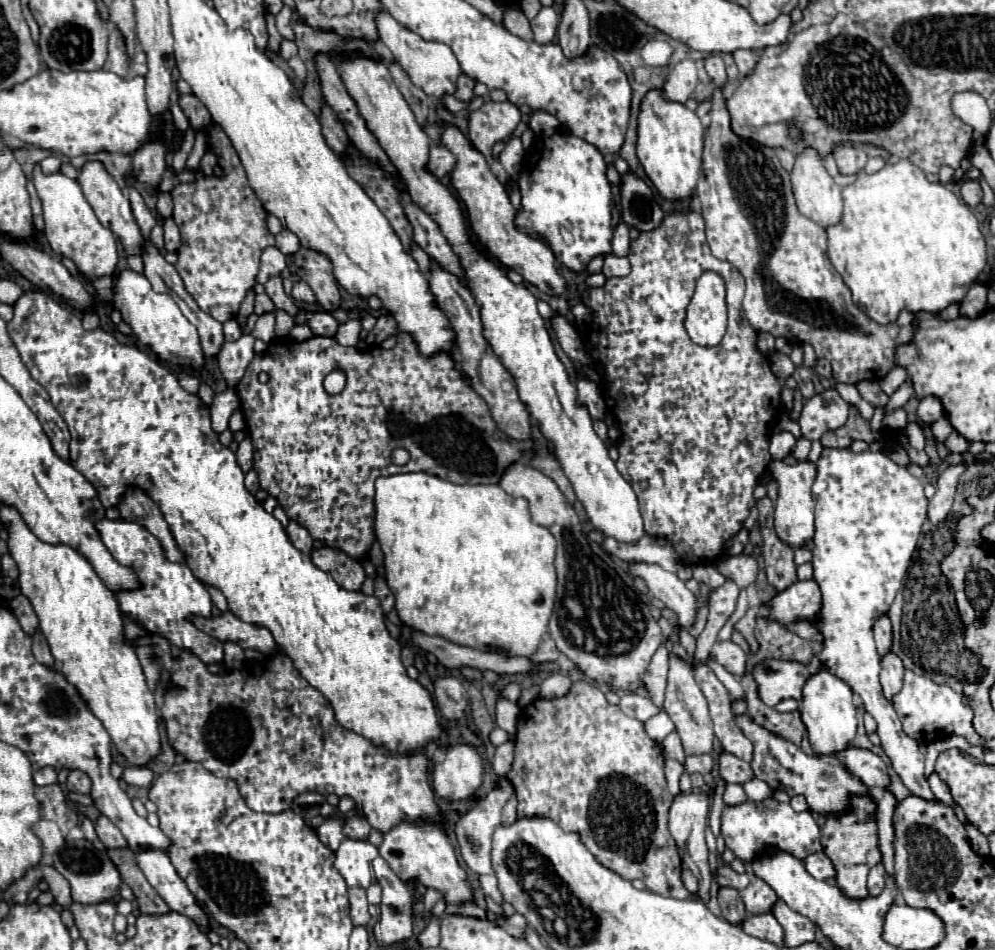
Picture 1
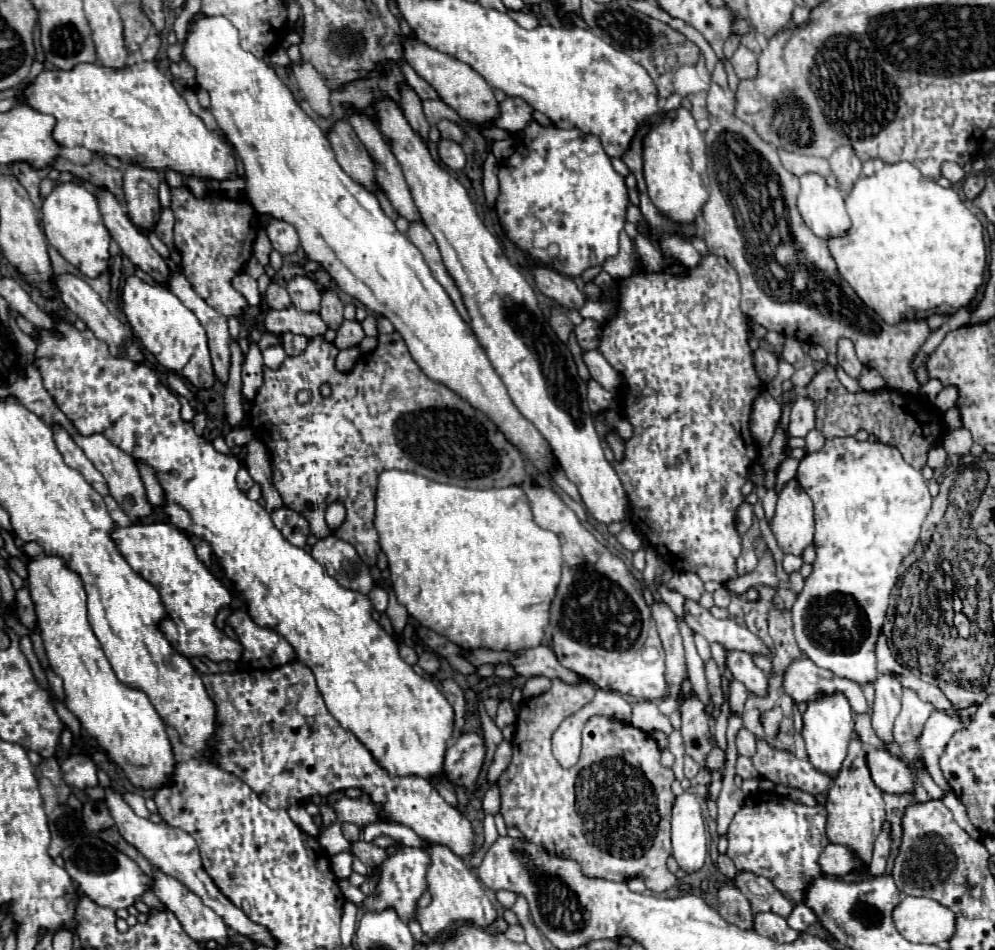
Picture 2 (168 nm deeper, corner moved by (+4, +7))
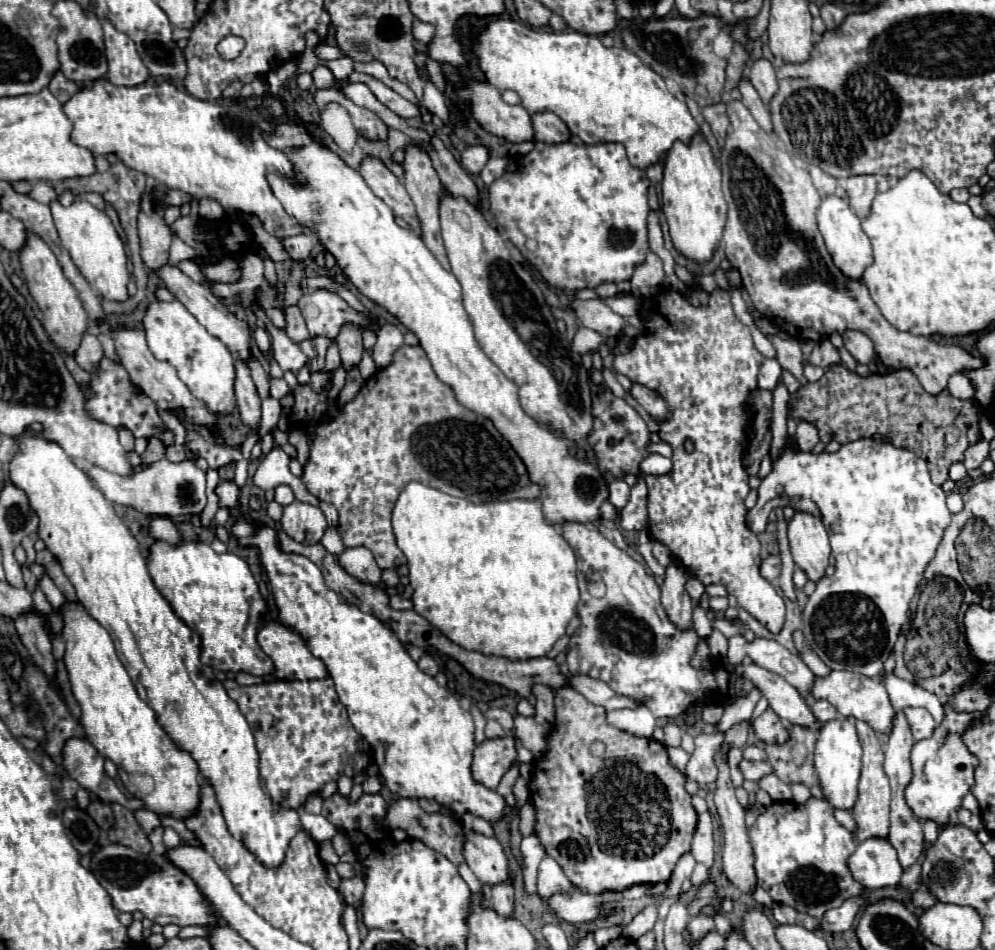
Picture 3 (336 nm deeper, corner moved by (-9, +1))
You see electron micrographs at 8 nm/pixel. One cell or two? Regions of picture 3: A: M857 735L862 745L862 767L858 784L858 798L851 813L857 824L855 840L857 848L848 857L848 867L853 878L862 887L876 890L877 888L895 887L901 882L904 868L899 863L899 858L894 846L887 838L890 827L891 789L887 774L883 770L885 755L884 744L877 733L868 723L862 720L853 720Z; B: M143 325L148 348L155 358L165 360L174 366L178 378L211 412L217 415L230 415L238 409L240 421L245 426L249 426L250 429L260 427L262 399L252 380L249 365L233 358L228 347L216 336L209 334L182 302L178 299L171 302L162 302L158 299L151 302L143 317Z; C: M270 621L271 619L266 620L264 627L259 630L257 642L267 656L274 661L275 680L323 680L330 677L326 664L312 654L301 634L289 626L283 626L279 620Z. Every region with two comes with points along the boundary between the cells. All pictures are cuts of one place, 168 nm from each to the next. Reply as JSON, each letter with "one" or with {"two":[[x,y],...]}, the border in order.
{"A":{"two":[[886,837],[870,836],[857,843]]},"B":{"two":[[235,359],[234,399],[237,408]]},"C":"one"}

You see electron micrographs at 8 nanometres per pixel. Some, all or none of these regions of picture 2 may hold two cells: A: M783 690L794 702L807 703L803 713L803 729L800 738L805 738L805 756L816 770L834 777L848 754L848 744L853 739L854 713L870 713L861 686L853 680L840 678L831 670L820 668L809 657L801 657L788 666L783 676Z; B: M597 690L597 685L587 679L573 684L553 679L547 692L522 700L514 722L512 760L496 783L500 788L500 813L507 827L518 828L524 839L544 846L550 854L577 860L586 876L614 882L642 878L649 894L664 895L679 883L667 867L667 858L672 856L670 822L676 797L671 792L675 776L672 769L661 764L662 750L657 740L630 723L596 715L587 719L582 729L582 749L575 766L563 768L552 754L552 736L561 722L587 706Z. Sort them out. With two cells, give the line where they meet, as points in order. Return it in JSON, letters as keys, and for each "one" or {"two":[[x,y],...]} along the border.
{"A":{"two":[[807,703],[821,692],[833,693],[837,690],[844,695],[854,712]]},"B":"one"}

